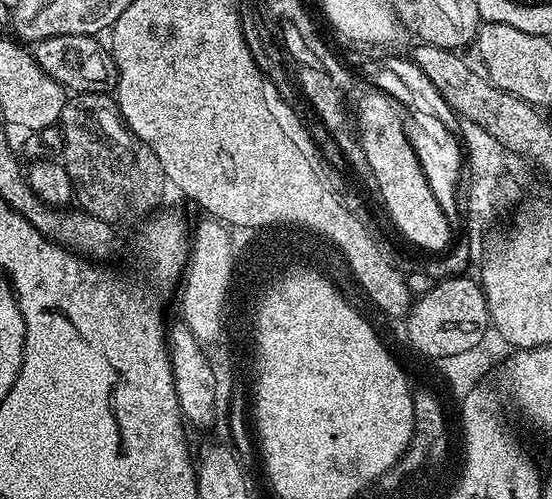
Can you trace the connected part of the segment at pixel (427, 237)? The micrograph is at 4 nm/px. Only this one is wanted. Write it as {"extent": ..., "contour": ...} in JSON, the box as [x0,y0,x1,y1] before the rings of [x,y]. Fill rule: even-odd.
{"extent":[355,91,451,251],"contour":[[[367,91],[357,101],[357,119],[355,115],[355,129],[359,134],[359,145],[367,155],[367,163],[371,163],[371,171],[374,172],[375,182],[379,185],[379,191],[382,192],[380,204],[385,207],[384,212],[387,214],[392,228],[401,225],[396,232],[402,238],[410,241],[413,245],[418,245],[421,249],[437,249],[433,251],[444,251],[451,244],[451,232],[448,221],[444,217],[440,205],[435,201],[435,196],[431,195],[431,188],[427,185],[427,179],[424,178],[423,168],[420,167],[419,159],[412,149],[411,143],[408,142],[407,135],[404,134],[402,125],[402,114],[398,106],[394,104],[389,97],[382,92]]]}

